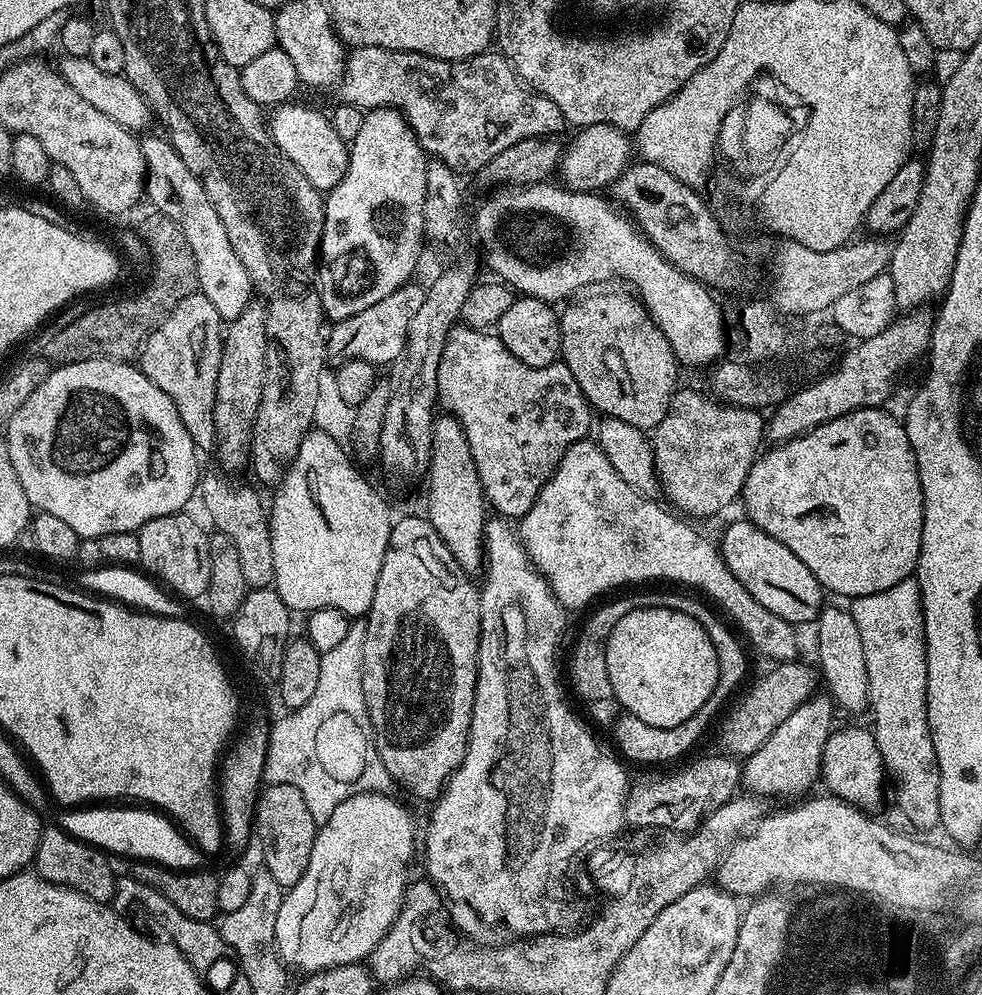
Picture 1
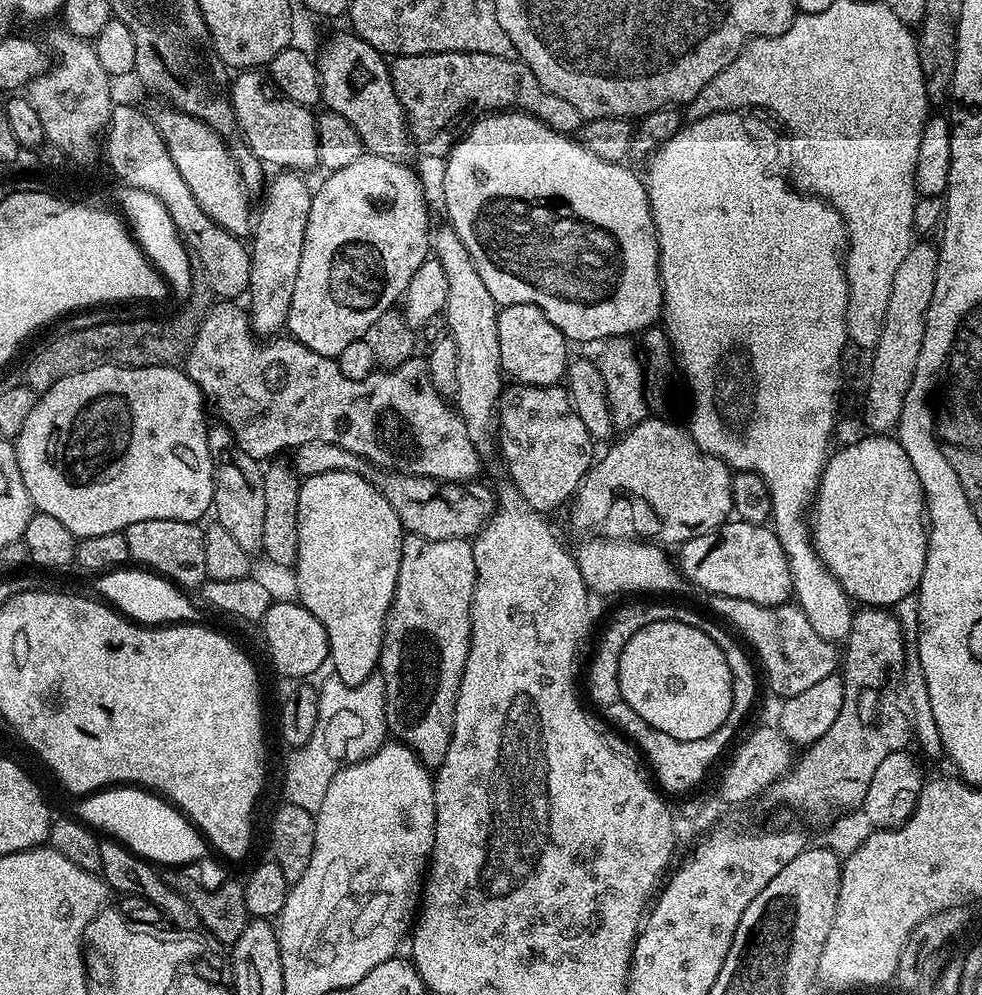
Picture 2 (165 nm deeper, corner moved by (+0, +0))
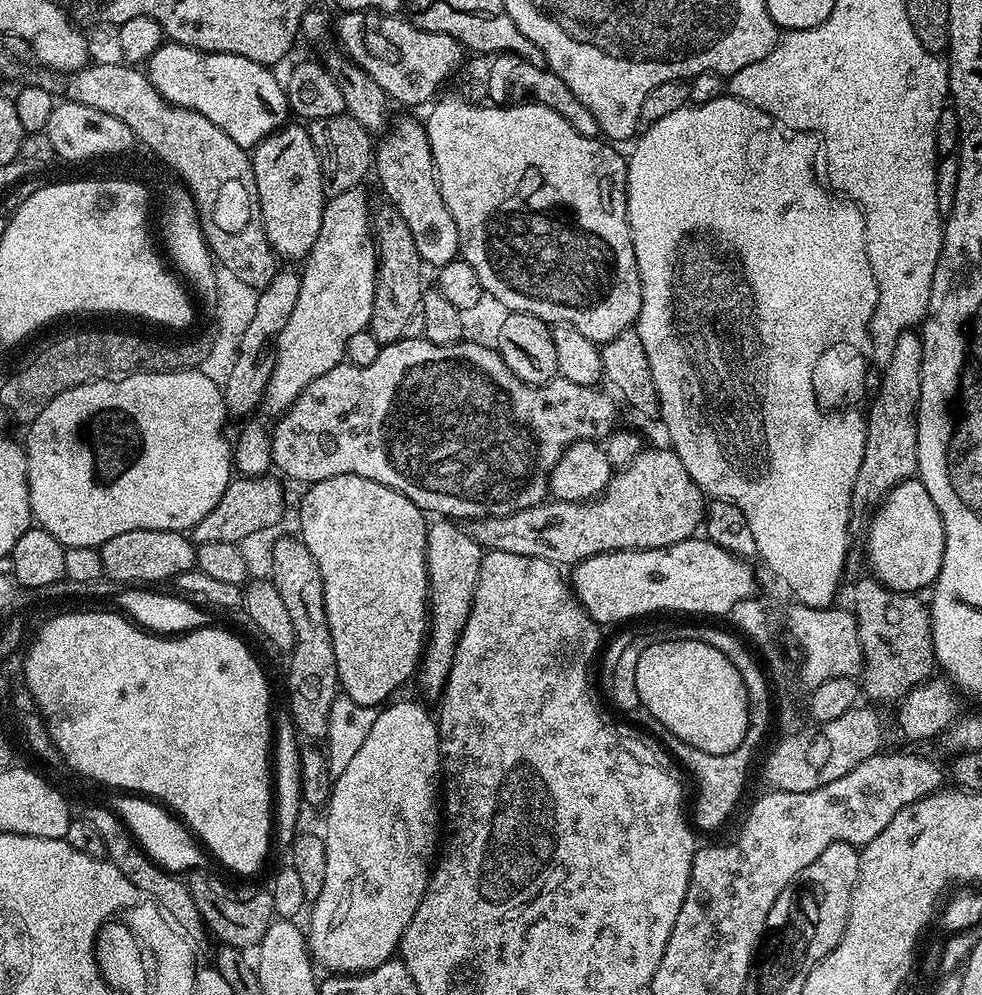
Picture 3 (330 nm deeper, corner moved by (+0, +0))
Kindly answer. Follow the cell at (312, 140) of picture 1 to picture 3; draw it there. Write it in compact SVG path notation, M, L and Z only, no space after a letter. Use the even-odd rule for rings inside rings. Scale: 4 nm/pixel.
M165 42L146 62L150 82L160 94L180 108L189 108L226 130L238 146L251 150L272 132L284 127L290 116L288 95L282 80L266 64L250 62L234 54L200 52Z

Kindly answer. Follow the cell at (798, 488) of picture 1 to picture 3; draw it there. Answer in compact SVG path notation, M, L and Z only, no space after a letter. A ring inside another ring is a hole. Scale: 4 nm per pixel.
M918 478L904 480L894 486L886 499L871 513L872 521L868 524L868 564L872 567L871 575L885 588L905 594L916 594L935 584L942 570L942 556L946 550L946 530L938 506L926 486Z

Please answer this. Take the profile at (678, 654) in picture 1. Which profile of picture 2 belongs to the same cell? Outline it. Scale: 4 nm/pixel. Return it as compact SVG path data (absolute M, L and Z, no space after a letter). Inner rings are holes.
M677 620L650 622L650 626L642 626L642 630L624 644L622 660L618 662L619 699L634 710L638 718L646 718L650 726L662 730L662 734L686 742L706 738L726 722L731 713L731 678L726 654L722 654L718 642L714 642L710 634L702 634L702 630Z

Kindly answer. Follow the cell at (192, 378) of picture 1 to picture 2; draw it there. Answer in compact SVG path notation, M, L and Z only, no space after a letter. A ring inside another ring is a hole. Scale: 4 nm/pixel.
M220 302L213 306L208 315L196 332L196 336L191 341L191 347L186 353L186 371L190 379L200 387L205 401L217 412L219 423L225 428L232 431L232 436L236 440L237 446L246 454L250 454L250 458L261 462L271 461L279 452L287 450L295 450L298 446L302 446L306 442L330 442L334 446L342 446L342 450L350 450L350 454L361 456L363 460L375 466L380 470L390 472L405 472L408 476L428 476L431 480L441 482L472 482L477 479L476 476L480 472L480 456L476 453L478 448L477 441L472 439L472 435L466 430L466 422L460 417L460 413L445 397L440 395L435 384L432 383L432 375L428 373L425 361L420 358L413 358L402 362L402 366L397 368L389 368L387 370L375 370L369 373L366 379L355 381L342 374L337 361L331 356L323 356L314 350L310 350L304 344L299 344L297 340L285 338L285 340L276 340L280 338L272 338L267 342L261 342L254 335L250 323L250 317L243 307L240 308L236 302Z

